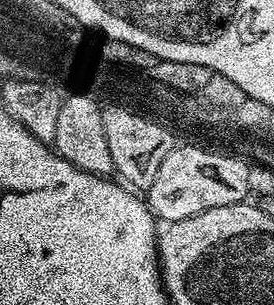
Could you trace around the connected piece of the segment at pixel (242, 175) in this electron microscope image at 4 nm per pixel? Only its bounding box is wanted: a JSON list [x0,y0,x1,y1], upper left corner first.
[145,144,251,223]

